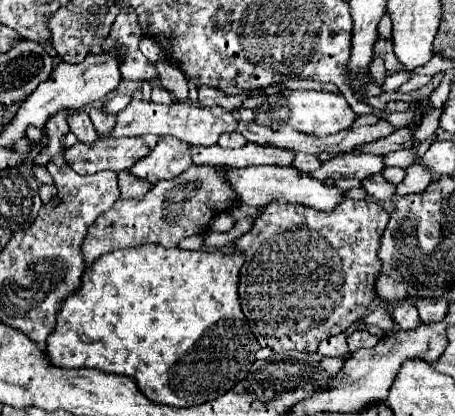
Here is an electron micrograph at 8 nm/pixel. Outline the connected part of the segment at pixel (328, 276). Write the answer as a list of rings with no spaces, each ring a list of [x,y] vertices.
[[[345,199],[333,211],[315,211],[287,203],[263,207],[253,229],[235,239],[235,249],[245,255],[239,275],[241,309],[259,345],[271,347],[275,353],[289,349],[315,353],[323,339],[339,335],[363,319],[369,303],[375,299],[375,281],[381,269],[377,249],[387,221],[389,213],[371,201]]]

